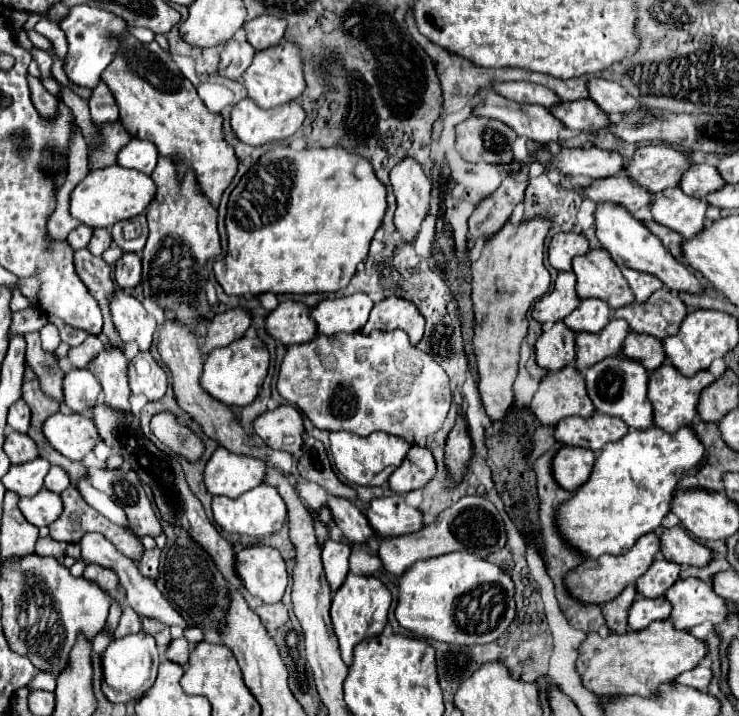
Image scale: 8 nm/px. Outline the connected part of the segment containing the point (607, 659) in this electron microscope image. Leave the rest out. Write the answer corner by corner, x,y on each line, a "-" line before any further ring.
670,620
652,622
644,630
636,632
624,632
624,634
608,634
602,638
598,632
590,632
586,640
578,648
578,660
576,660
576,672
580,674
582,686
592,690
594,694
636,694
650,698
656,688
664,682
674,682
674,678
686,670
692,670
706,654
706,644
698,638
694,638
688,630
676,630

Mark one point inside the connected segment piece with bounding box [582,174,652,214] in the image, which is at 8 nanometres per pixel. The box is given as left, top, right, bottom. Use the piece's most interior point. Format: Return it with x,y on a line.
617,189

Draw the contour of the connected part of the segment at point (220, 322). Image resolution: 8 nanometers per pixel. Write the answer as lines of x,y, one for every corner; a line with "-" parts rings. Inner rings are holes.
232,308
222,314
216,314
210,324
206,324
206,342
204,354
210,354
214,348
230,346
234,340
242,338
252,324
252,316
248,310

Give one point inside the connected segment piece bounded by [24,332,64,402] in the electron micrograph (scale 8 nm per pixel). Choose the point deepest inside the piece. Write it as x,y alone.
50,375

